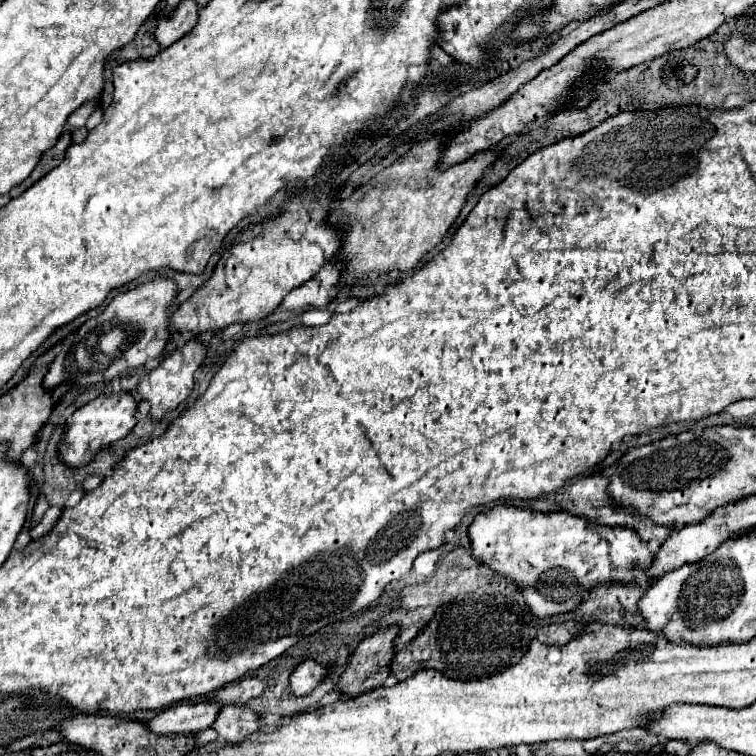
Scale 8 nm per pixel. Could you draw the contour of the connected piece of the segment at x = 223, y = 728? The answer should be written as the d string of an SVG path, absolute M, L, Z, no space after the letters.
M225 705L221 707L221 713L217 715L217 721L211 725L219 733L221 741L237 743L245 741L253 731L261 727L259 715L255 715L251 709L243 705Z

